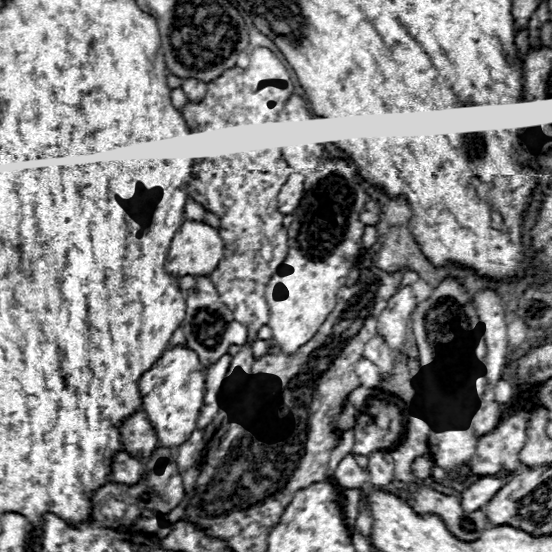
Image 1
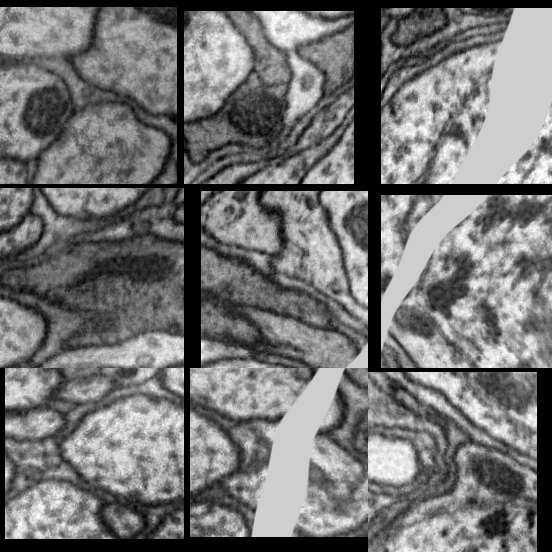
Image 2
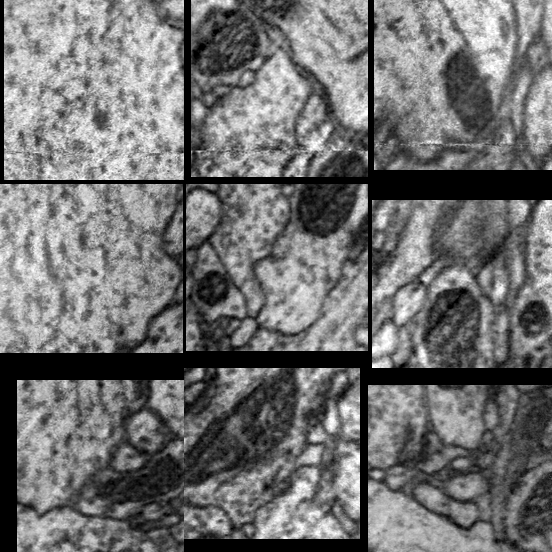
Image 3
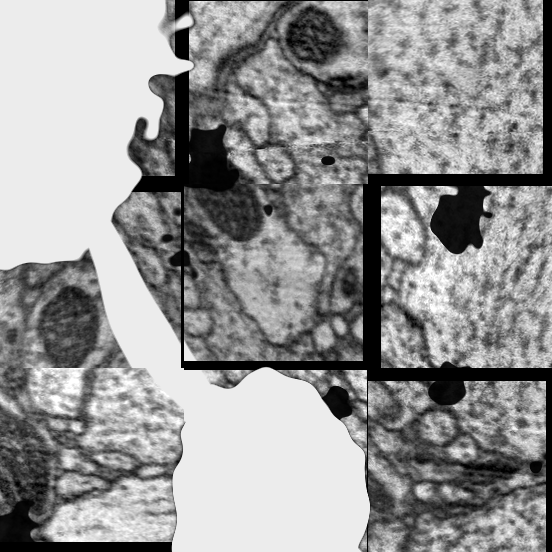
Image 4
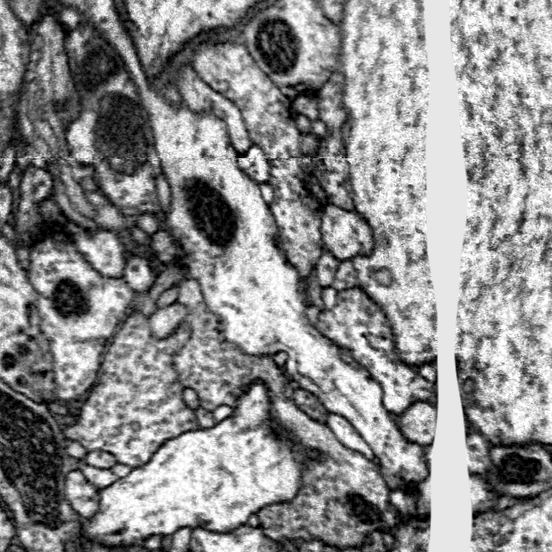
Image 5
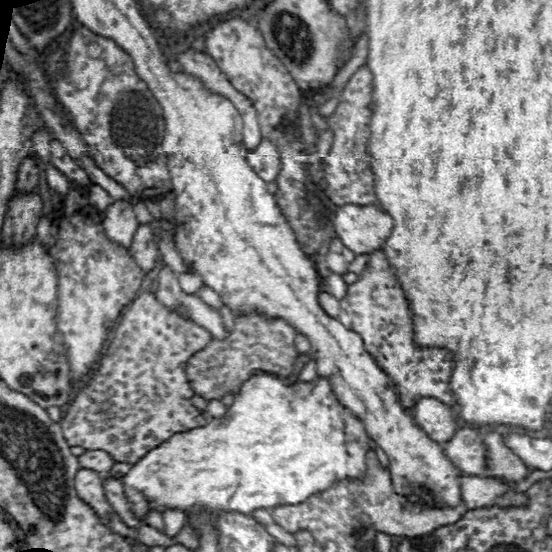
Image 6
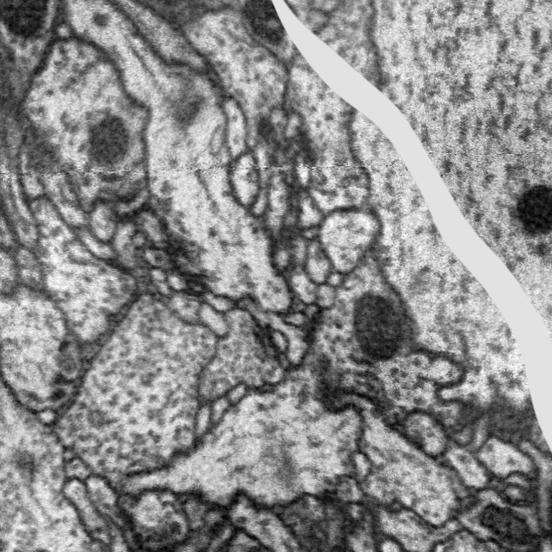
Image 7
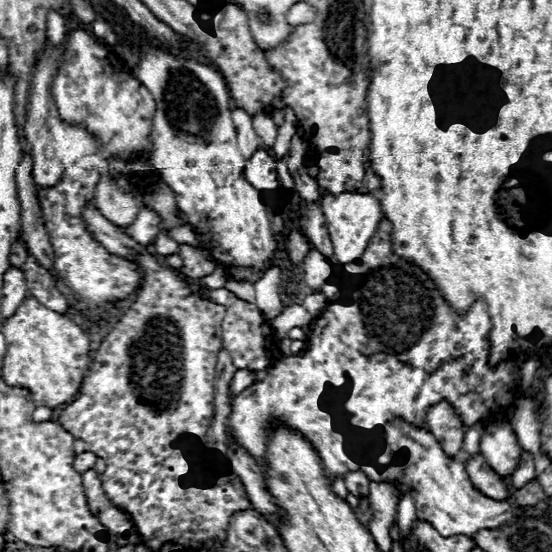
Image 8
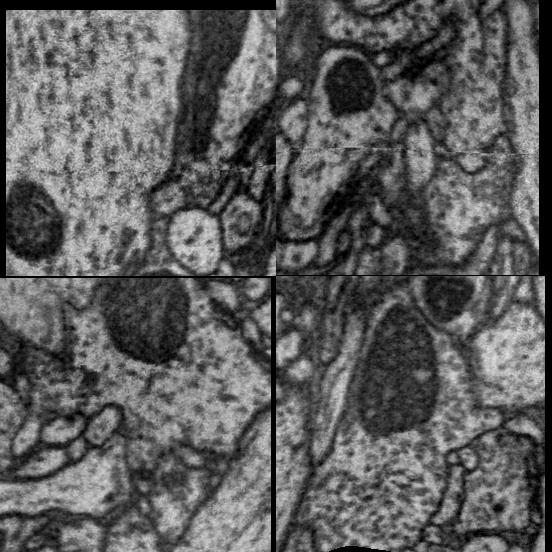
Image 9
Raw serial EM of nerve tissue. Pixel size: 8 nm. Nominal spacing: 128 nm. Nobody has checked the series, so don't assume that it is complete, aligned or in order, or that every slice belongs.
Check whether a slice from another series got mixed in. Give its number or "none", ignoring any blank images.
2

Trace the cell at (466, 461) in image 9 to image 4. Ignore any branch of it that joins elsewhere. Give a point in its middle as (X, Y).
(118, 462)

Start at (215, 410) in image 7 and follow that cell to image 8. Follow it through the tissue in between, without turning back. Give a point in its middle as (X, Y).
(242, 378)

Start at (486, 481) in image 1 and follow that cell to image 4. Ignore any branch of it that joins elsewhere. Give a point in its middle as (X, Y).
(71, 459)

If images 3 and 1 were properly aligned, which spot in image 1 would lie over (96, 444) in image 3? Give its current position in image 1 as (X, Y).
(83, 452)

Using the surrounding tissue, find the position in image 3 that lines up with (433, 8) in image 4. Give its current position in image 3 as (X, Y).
(135, 31)

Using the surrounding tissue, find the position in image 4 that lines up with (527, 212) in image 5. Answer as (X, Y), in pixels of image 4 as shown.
(547, 207)

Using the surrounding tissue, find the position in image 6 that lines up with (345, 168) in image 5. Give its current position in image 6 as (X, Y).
(367, 168)

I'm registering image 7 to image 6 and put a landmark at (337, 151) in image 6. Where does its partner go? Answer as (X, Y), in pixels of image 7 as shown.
(321, 160)

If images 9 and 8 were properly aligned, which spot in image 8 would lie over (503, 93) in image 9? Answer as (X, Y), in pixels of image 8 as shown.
(28, 92)

